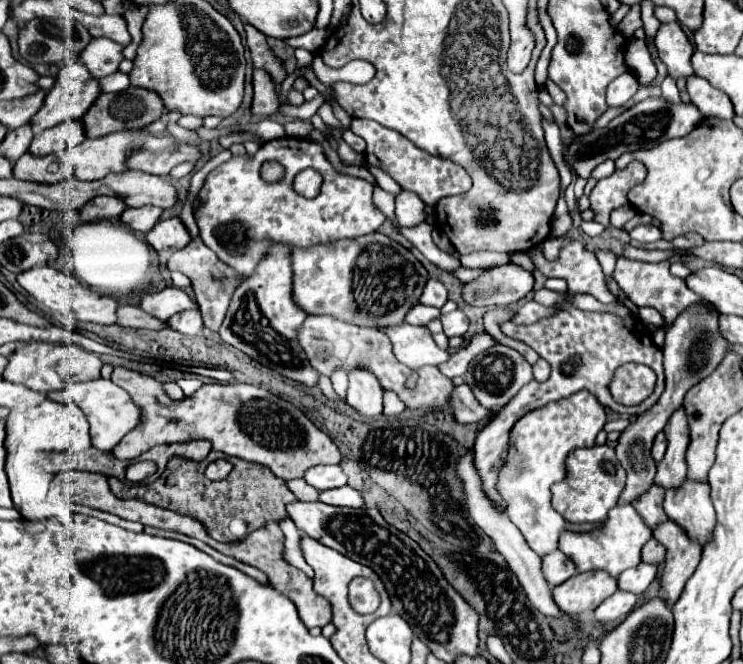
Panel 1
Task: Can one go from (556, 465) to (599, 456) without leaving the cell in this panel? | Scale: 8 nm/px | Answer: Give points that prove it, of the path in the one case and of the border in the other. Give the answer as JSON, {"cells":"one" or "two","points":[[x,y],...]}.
{"cells":"two","points":[[567,522],[552,507],[552,485],[565,479],[566,461],[568,455],[574,449],[594,447],[596,445]]}

